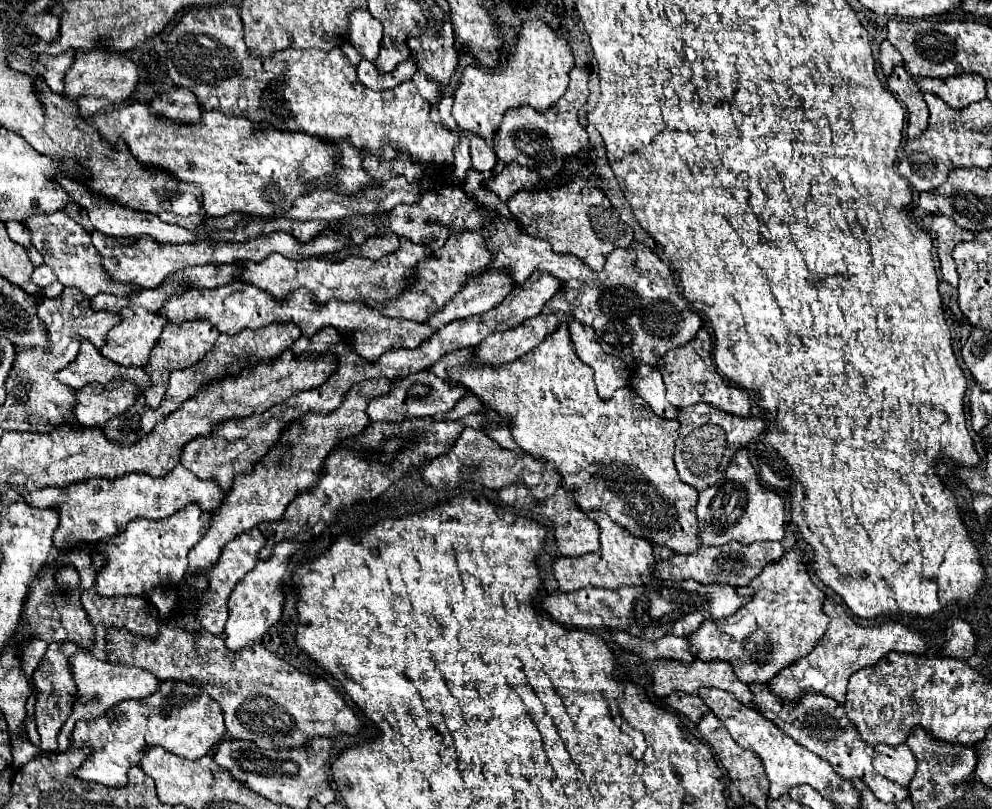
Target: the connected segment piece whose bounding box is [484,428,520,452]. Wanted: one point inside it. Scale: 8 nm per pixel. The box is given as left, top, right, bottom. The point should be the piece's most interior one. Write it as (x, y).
(503, 435)

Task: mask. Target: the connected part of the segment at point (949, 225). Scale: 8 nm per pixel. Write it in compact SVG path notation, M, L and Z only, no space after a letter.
M936 214L928 216L924 226L934 238L934 244L936 244L936 250L938 250L942 278L950 286L958 286L958 274L956 274L956 264L952 262L952 250L962 240L972 240L974 232L956 226L956 222L952 222L952 218L948 218L948 216L936 216Z

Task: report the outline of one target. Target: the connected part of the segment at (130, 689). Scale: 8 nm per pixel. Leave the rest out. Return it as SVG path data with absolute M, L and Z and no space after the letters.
M88 652L74 654L70 658L70 666L72 666L72 674L74 674L74 680L76 680L76 686L78 686L78 696L76 696L72 714L66 720L66 724L64 724L64 728L62 728L60 736L58 736L58 750L60 752L66 752L66 748L68 748L68 734L72 732L72 726L78 720L98 718L104 710L108 710L108 706L114 706L116 702L128 700L128 698L146 698L146 696L154 694L158 690L158 686L160 686L160 680L152 672L148 672L144 668L128 666L128 664L102 662L102 660L92 658Z

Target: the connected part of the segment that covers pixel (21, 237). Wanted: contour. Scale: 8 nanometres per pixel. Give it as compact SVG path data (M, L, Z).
M8 222L6 230L8 230L8 236L14 242L18 242L20 246L24 246L24 248L32 246L32 232L22 222Z

